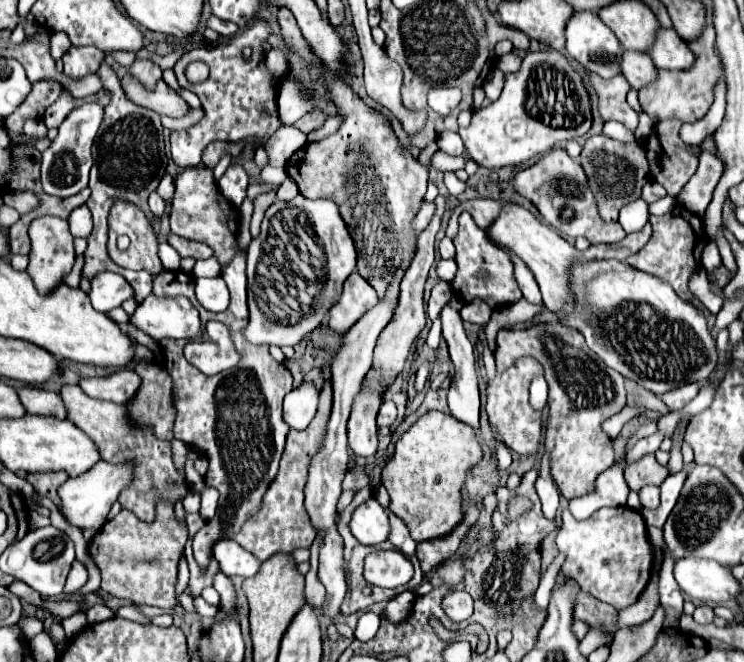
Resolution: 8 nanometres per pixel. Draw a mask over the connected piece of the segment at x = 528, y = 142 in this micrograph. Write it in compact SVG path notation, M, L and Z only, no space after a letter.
M530 51L514 73L506 73L502 95L486 109L472 113L472 123L460 129L464 147L480 167L500 169L520 165L558 143L584 137L592 125L590 97L582 75L558 51Z

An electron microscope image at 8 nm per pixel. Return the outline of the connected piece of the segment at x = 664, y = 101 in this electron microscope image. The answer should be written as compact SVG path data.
M704 27L698 41L688 43L688 47L696 53L696 63L688 71L658 71L658 79L646 87L640 89L638 99L642 109L652 117L652 121L664 121L664 119L680 119L684 123L694 123L706 115L710 105L714 103L714 87L720 81L722 67L720 57L714 51L714 27Z

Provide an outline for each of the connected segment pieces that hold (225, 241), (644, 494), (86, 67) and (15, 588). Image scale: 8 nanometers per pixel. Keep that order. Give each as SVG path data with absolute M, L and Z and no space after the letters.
M206 165L182 169L176 175L174 185L176 185L176 193L174 193L174 201L172 201L172 209L170 209L172 233L176 233L184 239L206 243L214 251L214 255L218 257L220 265L222 267L228 265L228 261L236 253L240 253L240 249L236 245L240 215L238 215L238 209L230 201L226 201L224 195L220 193L216 179L212 175L212 169Z
M644 487L638 491L638 497L640 497L642 507L656 509L660 505L660 489L658 487Z
M70 47L70 51L62 57L64 75L72 79L86 77L88 73L96 73L100 63L104 61L104 53L96 47Z
M14 581L8 589L10 589L16 597L20 597L20 599L24 599L24 601L36 605L36 607L42 607L42 597L40 597L40 593L36 593L32 587L24 585L22 581Z

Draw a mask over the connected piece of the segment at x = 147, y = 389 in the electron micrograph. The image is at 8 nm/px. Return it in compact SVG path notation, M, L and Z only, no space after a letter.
M140 361L136 373L142 377L140 391L126 405L130 417L140 425L152 425L158 439L172 441L176 409L172 401L172 377L162 365Z

